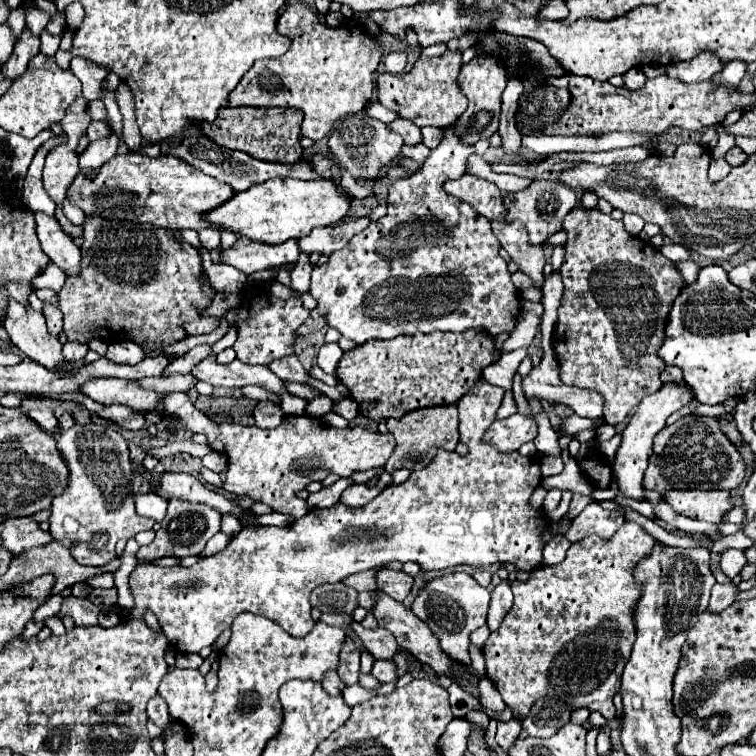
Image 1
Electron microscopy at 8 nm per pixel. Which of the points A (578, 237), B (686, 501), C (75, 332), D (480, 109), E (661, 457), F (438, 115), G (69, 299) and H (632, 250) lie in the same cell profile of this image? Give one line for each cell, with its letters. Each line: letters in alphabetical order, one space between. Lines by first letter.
A H
B
C G
D
E
F

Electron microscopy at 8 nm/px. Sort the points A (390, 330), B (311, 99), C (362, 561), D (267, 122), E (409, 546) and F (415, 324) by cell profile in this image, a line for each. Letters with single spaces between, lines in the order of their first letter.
A F
B
C E
D

